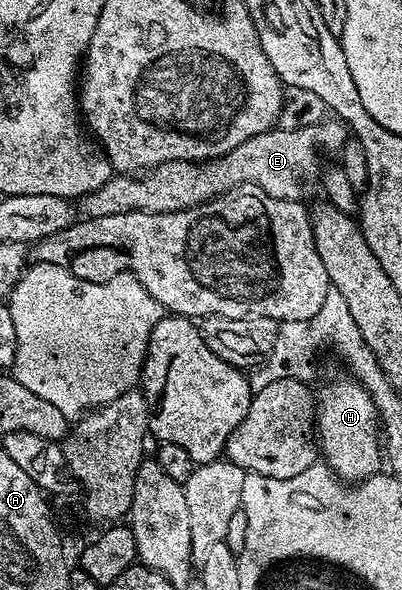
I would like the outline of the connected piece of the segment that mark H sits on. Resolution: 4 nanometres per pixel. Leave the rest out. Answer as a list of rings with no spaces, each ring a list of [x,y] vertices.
[[[345,378],[319,390],[317,434],[329,467],[340,479],[360,482],[376,475],[383,464],[379,419],[370,394],[355,379]]]

